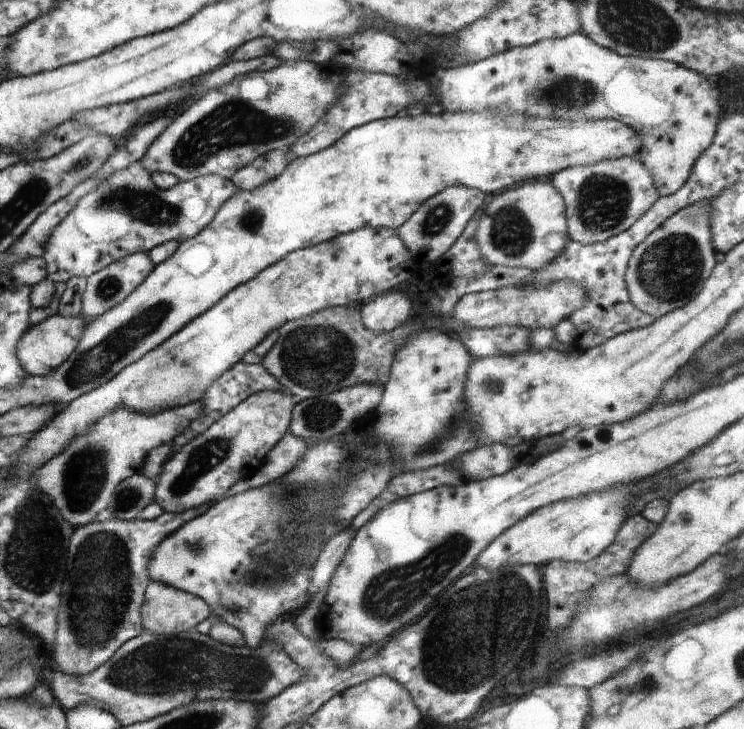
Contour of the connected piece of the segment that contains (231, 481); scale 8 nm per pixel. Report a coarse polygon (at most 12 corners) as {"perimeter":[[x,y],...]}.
{"perimeter":[[254,393],[164,464],[154,502],[220,499],[289,431],[291,393]]}

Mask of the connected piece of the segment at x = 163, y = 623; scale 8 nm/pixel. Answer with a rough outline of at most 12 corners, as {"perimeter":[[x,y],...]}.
{"perimeter":[[152,580],[144,630],[175,636],[212,612],[202,598]]}

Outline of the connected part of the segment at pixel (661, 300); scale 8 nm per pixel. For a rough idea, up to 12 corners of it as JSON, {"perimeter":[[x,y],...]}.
{"perimeter":[[711,200],[679,210],[632,251],[629,300],[657,319],[717,265]]}

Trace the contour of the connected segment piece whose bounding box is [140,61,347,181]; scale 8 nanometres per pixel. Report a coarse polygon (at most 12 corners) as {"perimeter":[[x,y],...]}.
{"perimeter":[[310,61],[194,100],[141,158],[180,181],[288,151],[347,91]]}

